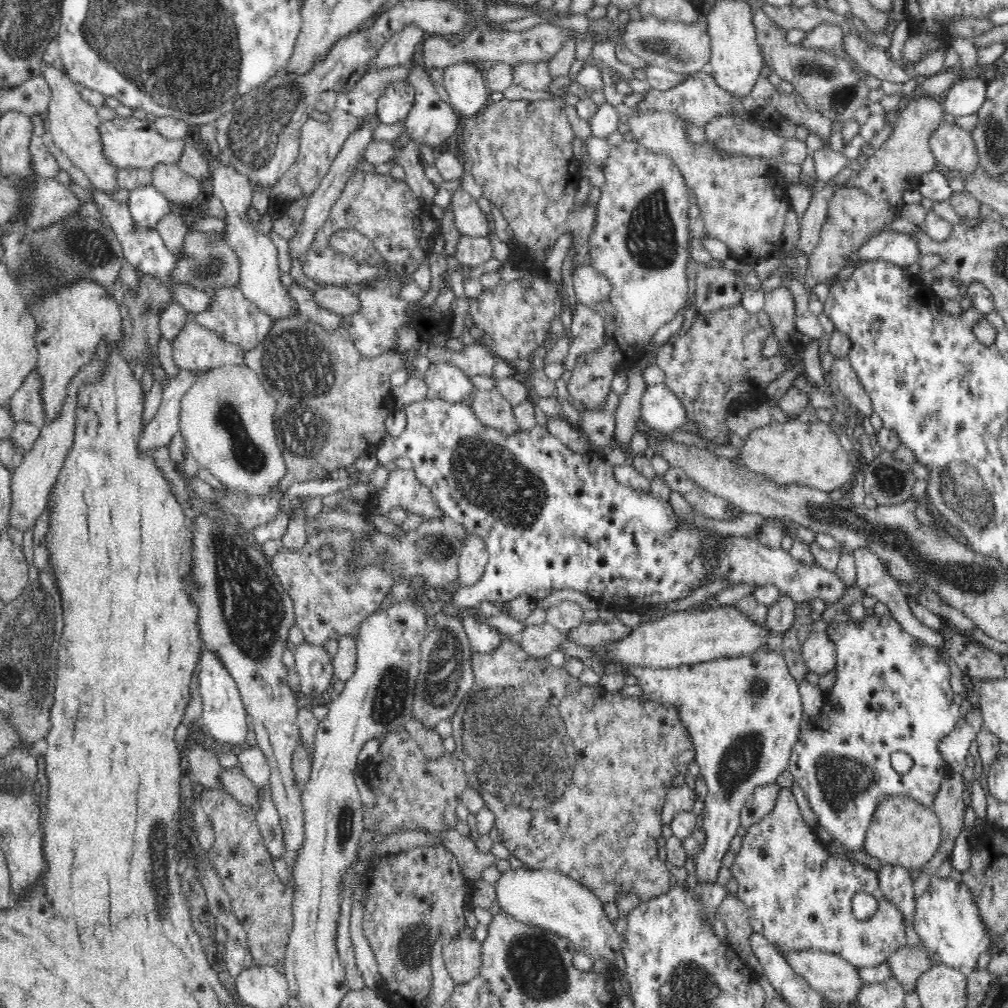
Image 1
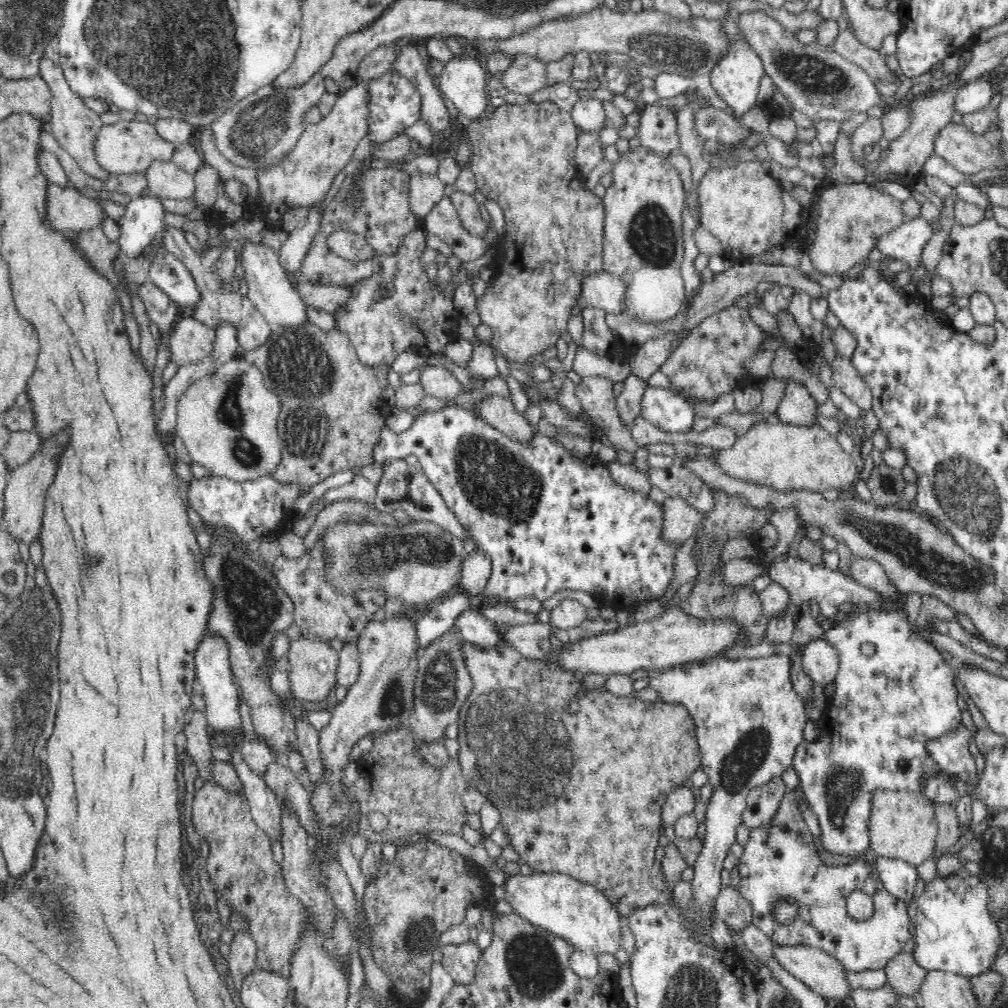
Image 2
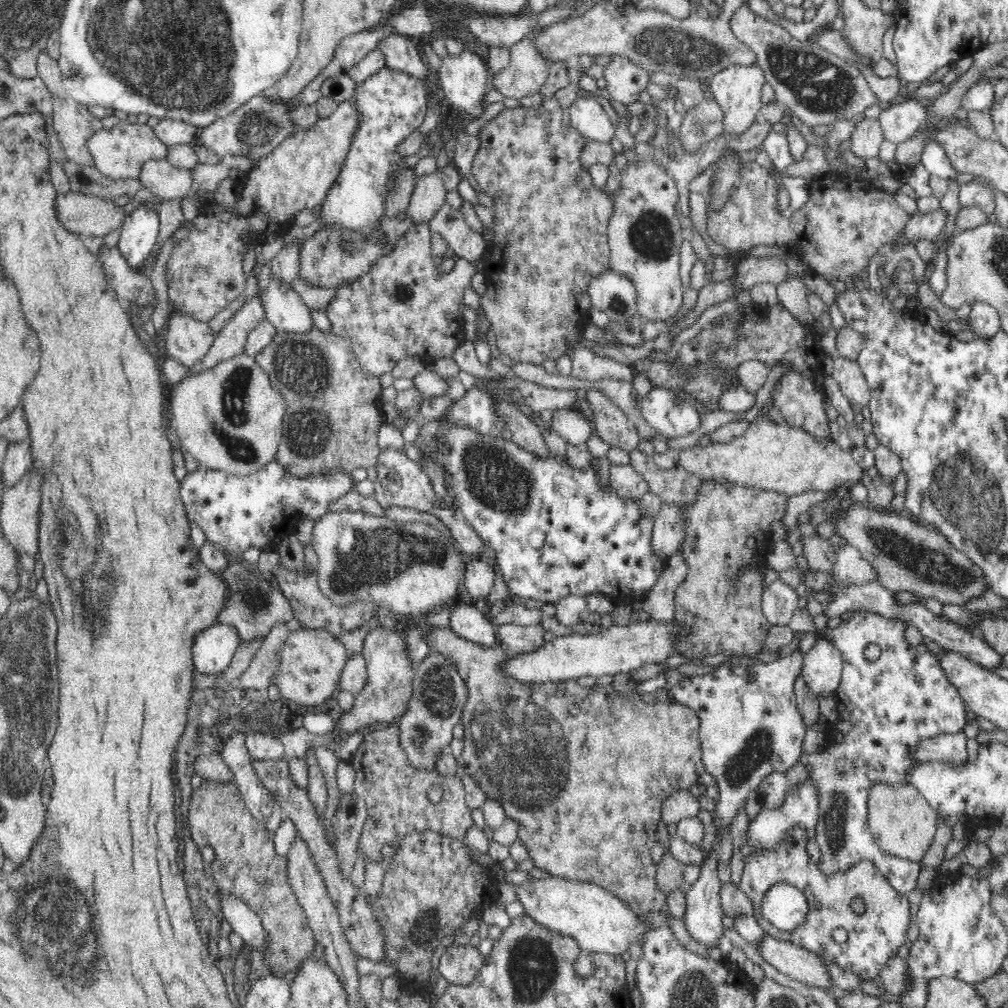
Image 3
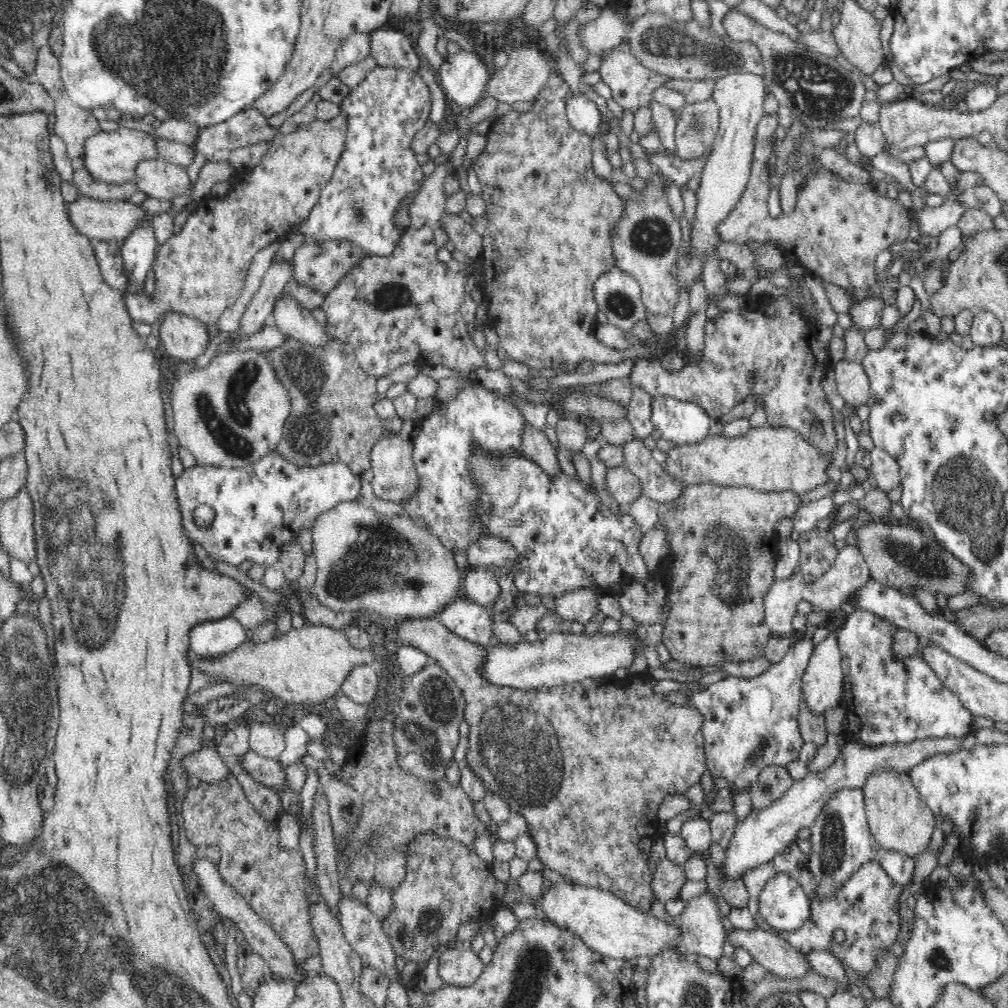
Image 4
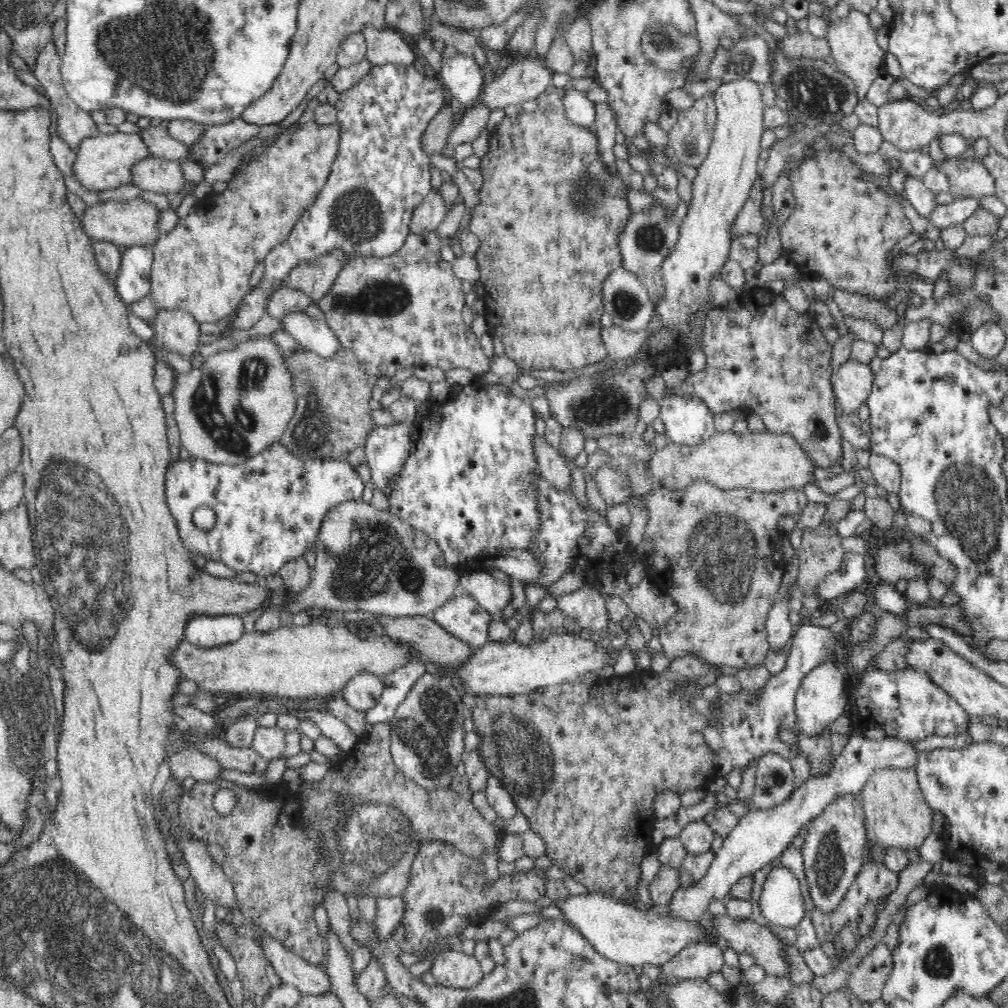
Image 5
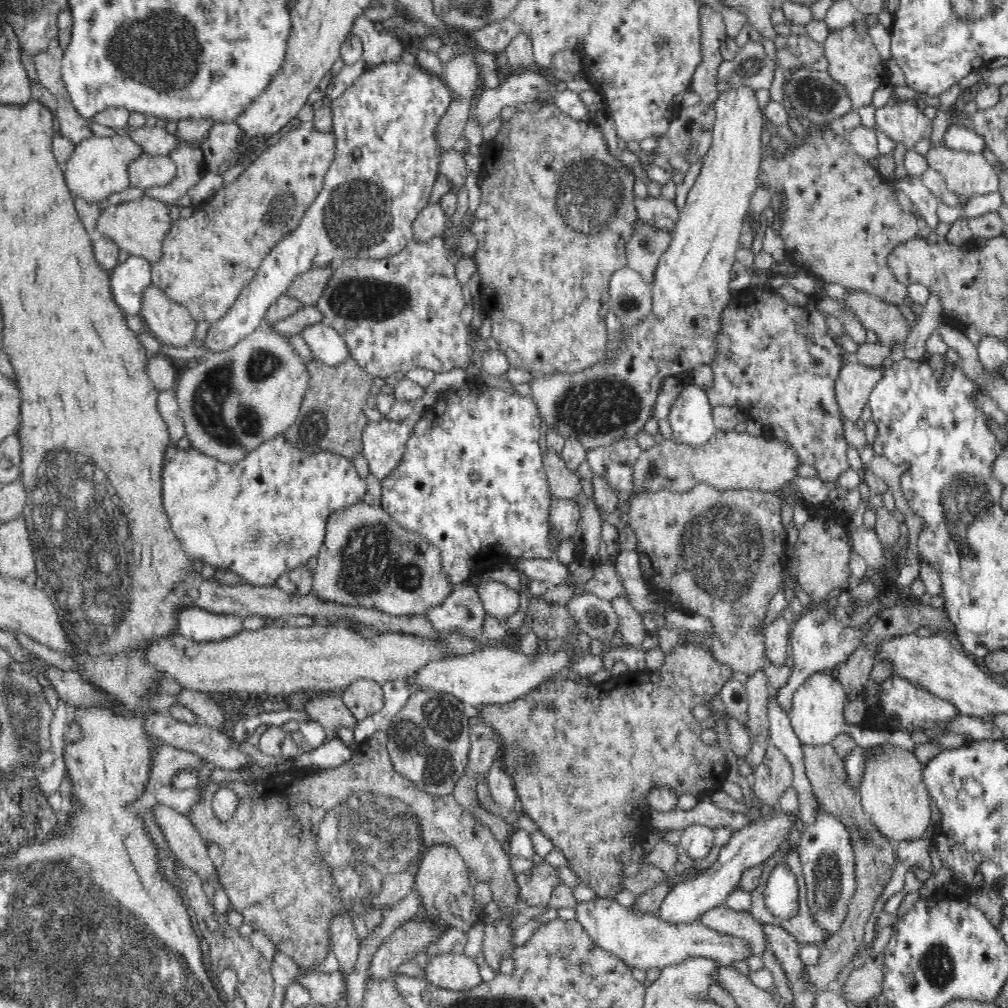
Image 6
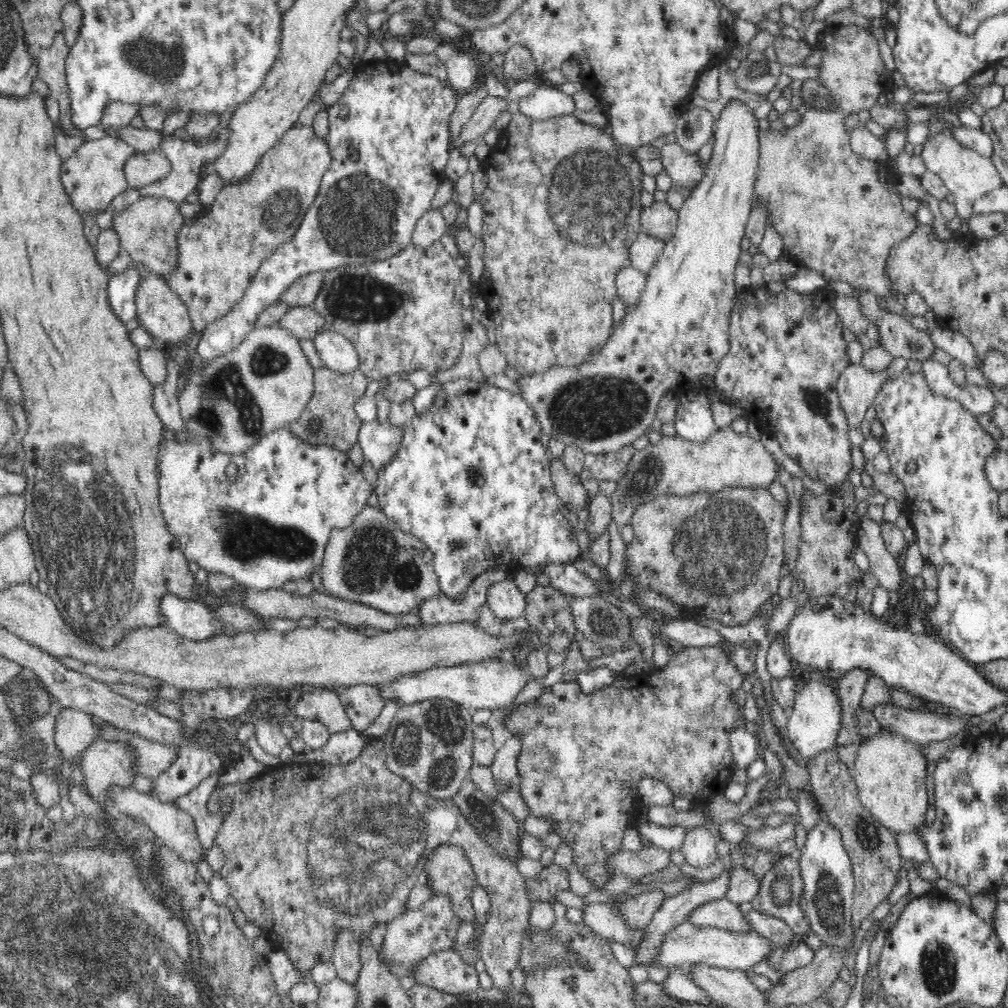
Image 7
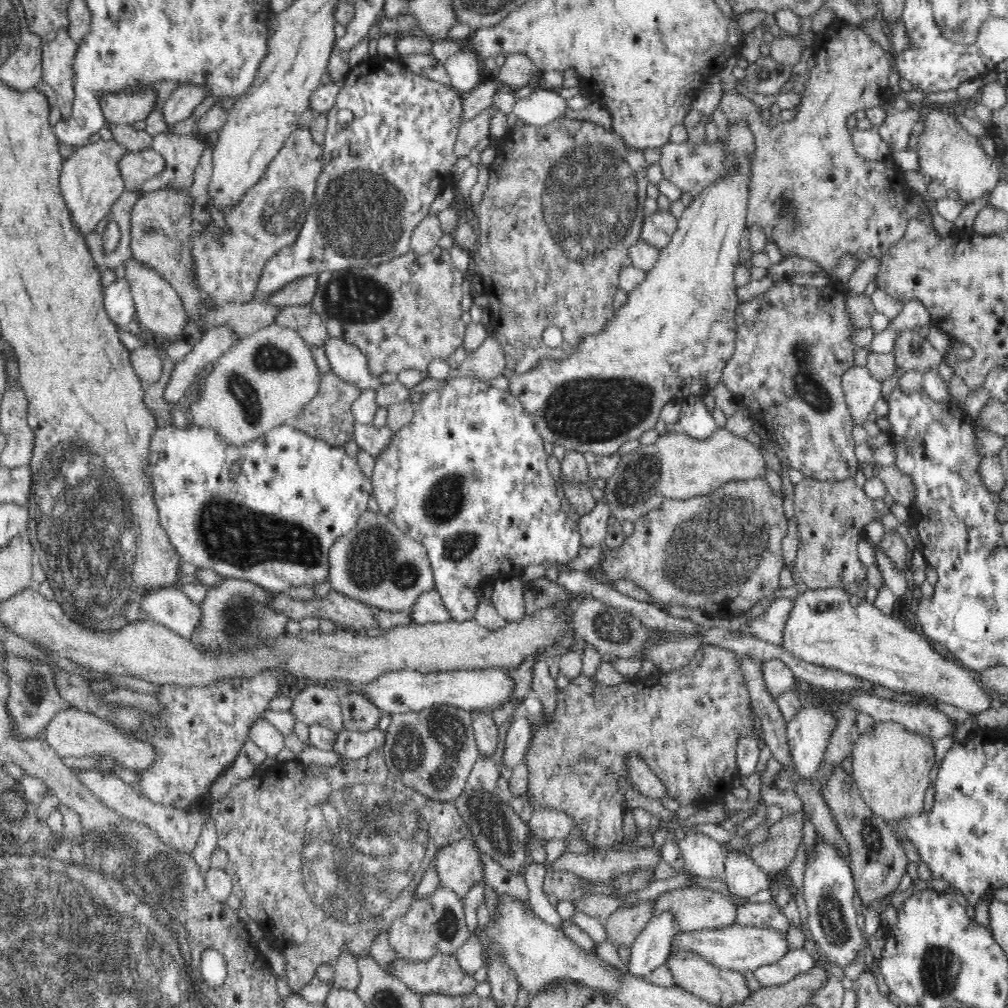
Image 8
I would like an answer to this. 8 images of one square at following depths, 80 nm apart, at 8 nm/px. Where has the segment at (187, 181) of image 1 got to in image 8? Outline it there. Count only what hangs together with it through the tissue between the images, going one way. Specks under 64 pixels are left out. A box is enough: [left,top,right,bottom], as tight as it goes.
[118,148,164,192]

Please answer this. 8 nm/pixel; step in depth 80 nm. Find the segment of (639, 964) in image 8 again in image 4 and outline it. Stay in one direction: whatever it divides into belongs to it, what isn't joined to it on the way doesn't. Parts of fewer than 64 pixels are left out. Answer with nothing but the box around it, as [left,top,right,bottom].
[715,736,961,886]

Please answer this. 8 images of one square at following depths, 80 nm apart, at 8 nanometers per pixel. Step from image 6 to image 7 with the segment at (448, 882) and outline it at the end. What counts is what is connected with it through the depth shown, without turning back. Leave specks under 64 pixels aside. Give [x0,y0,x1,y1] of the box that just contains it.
[425,845,479,922]

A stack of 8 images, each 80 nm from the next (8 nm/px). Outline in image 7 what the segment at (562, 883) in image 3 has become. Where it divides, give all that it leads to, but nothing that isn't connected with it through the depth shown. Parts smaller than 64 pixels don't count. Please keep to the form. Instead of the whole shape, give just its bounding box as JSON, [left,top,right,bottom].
[584,903,777,972]

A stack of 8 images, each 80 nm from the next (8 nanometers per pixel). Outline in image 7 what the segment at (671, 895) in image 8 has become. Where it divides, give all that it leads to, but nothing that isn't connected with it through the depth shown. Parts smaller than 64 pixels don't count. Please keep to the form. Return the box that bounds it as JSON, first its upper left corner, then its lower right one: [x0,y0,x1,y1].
[686,898,752,932]

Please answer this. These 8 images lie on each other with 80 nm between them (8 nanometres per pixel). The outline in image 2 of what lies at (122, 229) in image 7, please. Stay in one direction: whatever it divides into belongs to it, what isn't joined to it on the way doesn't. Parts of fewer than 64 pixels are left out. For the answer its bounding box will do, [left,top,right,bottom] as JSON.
[45,182,109,237]

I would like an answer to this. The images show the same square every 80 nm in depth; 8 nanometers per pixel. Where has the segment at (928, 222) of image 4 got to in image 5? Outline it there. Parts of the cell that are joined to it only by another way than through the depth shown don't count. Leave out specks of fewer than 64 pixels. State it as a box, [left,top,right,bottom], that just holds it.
[929,197,984,229]

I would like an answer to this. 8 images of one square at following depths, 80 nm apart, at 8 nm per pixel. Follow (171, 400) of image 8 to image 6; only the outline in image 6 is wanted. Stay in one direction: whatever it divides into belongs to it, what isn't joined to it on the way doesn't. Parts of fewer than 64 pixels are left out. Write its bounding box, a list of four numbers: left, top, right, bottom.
[203,61,454,356]

